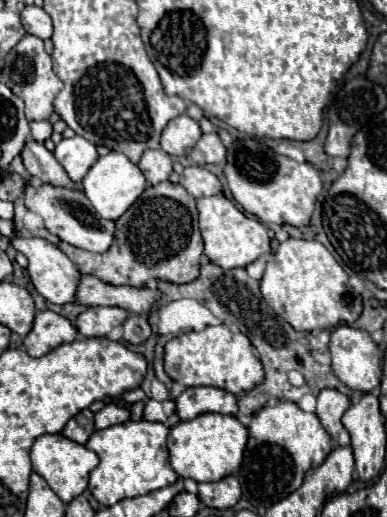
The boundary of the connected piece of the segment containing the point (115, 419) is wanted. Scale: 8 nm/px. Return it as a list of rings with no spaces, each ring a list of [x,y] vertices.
[[[107,405],[103,411],[99,411],[95,415],[95,429],[107,429],[111,425],[119,425],[125,423],[129,419],[129,411],[125,407],[117,407],[117,405]]]

